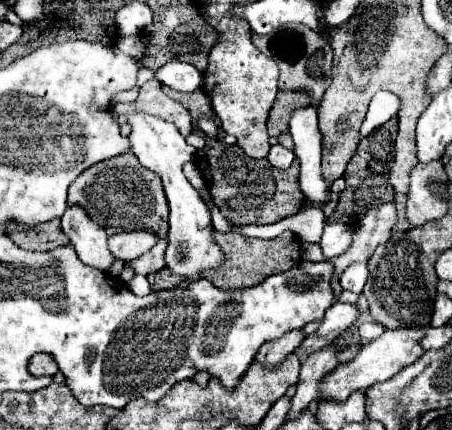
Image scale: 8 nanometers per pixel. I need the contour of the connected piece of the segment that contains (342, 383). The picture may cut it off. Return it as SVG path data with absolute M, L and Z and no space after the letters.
M386 329L378 339L362 345L354 359L340 363L334 371L330 371L328 375L324 375L320 379L320 399L342 403L348 399L348 395L352 391L358 391L358 389L364 391L368 387L372 387L374 383L390 379L400 369L414 363L418 359L418 355L424 353L424 349L420 347L418 341L420 341L420 329L394 329L394 331Z

